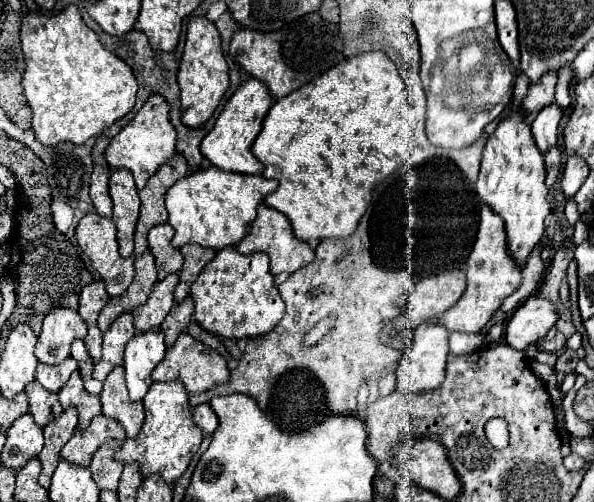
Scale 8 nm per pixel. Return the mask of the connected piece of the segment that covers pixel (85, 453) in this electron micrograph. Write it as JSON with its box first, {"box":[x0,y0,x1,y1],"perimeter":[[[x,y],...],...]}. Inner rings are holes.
{"box":[60,416,126,466],"perimeter":[[[94,416],[90,426],[82,432],[76,432],[60,450],[60,456],[70,462],[70,464],[80,464],[80,466],[90,466],[90,460],[94,452],[110,438],[124,440],[126,434],[122,432],[122,426],[118,422],[110,420],[108,416]]]}

